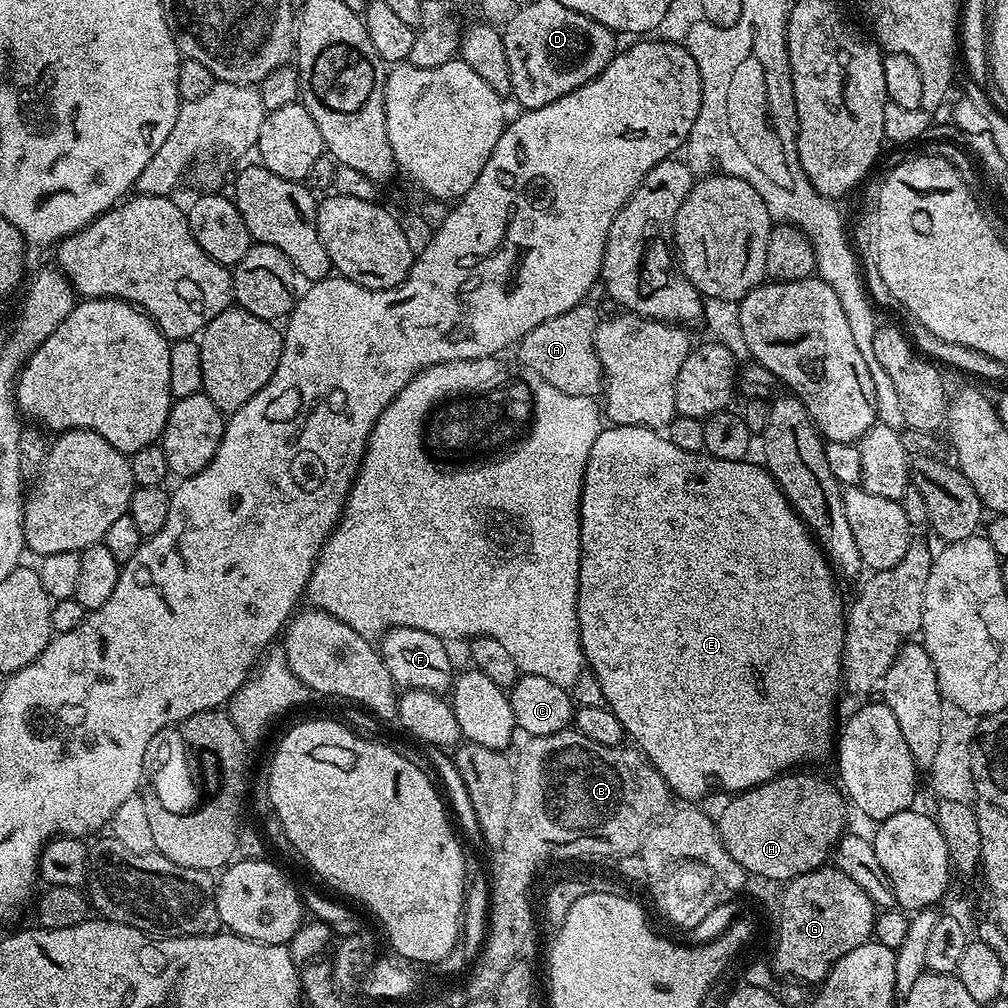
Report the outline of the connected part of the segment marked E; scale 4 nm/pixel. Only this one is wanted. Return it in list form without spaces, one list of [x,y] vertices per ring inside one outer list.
[[[608,426],[608,427],[605,427],[605,428],[604,428],[604,429],[603,429],[603,430],[601,430],[601,432],[600,432],[600,433],[599,433],[599,434],[598,434],[598,438],[597,438],[597,439],[596,439],[596,441],[595,441],[595,442],[594,442],[594,446],[593,446],[593,447],[592,447],[592,449],[591,449],[591,450],[590,450],[590,458],[589,458],[589,459],[588,459],[588,461],[587,461],[587,462],[586,462],[586,470],[585,470],[585,471],[584,471],[584,489],[583,489],[583,490],[582,490],[582,498],[581,498],[581,499],[580,499],[580,581],[579,581],[579,582],[578,582],[578,626],[579,626],[579,627],[580,627],[580,645],[581,645],[581,646],[582,646],[582,650],[583,650],[583,651],[584,651],[584,659],[585,659],[585,661],[586,661],[586,664],[587,664],[587,667],[588,667],[588,668],[589,668],[589,669],[590,669],[590,670],[591,670],[591,672],[592,672],[592,673],[593,673],[593,674],[595,674],[595,676],[596,676],[596,677],[597,677],[597,678],[598,678],[598,682],[599,682],[599,683],[600,683],[600,685],[601,685],[601,686],[602,686],[602,692],[603,692],[603,694],[604,694],[604,701],[605,701],[605,703],[606,703],[606,706],[607,706],[607,708],[609,708],[609,709],[610,709],[610,710],[611,710],[611,712],[612,712],[612,713],[614,713],[614,715],[616,715],[616,717],[617,717],[617,718],[618,718],[618,722],[622,722],[622,726],[623,726],[623,727],[624,727],[624,730],[625,730],[625,733],[627,733],[627,735],[628,735],[628,736],[629,736],[629,737],[630,737],[630,740],[631,740],[631,743],[632,743],[632,744],[633,744],[633,745],[635,745],[635,747],[636,747],[636,748],[637,748],[637,749],[639,749],[639,751],[640,751],[640,752],[641,752],[641,753],[643,753],[643,755],[644,755],[644,756],[645,756],[645,757],[646,757],[646,759],[647,759],[647,761],[648,761],[648,763],[649,763],[649,764],[651,764],[651,765],[652,765],[652,767],[653,767],[653,768],[655,768],[655,769],[656,769],[656,772],[657,772],[657,773],[658,773],[658,775],[659,775],[659,776],[661,776],[661,777],[662,777],[662,778],[663,778],[663,780],[665,780],[665,781],[666,781],[666,783],[668,783],[668,790],[669,790],[669,793],[671,793],[671,795],[672,795],[672,796],[673,796],[673,797],[676,797],[676,796],[681,796],[681,798],[682,798],[682,799],[684,799],[684,802],[700,802],[700,801],[696,801],[696,800],[700,800],[700,799],[702,799],[702,798],[703,798],[703,796],[708,796],[708,795],[710,795],[710,794],[711,794],[711,792],[728,792],[728,793],[727,793],[727,794],[739,794],[739,793],[742,793],[742,792],[746,792],[746,791],[748,791],[748,789],[750,789],[750,788],[757,788],[757,787],[758,787],[758,786],[759,786],[759,784],[765,784],[765,782],[767,782],[767,780],[775,780],[775,779],[776,779],[776,777],[777,777],[777,776],[779,776],[779,775],[781,775],[781,774],[784,774],[784,773],[787,773],[787,772],[788,772],[788,771],[789,771],[789,770],[792,770],[792,769],[795,769],[795,768],[792,768],[792,767],[794,767],[794,766],[795,766],[795,764],[804,764],[804,763],[806,763],[806,762],[807,762],[807,760],[816,760],[816,759],[818,759],[818,758],[819,758],[819,756],[824,756],[824,755],[826,755],[826,754],[827,754],[827,752],[828,752],[828,747],[830,747],[830,746],[831,746],[831,744],[832,744],[832,747],[833,747],[833,744],[834,744],[834,730],[833,730],[833,734],[832,734],[832,707],[834,707],[834,706],[835,706],[835,704],[836,704],[836,695],[838,695],[838,694],[839,694],[839,692],[842,692],[842,665],[843,665],[843,663],[844,663],[844,625],[845,625],[845,623],[846,623],[846,608],[845,608],[845,605],[843,605],[843,606],[842,606],[842,605],[840,605],[840,596],[839,596],[839,594],[838,594],[838,593],[836,593],[836,584],[835,584],[835,582],[834,582],[834,581],[832,581],[832,576],[833,576],[833,577],[834,577],[834,572],[833,572],[833,569],[832,569],[832,568],[831,568],[831,567],[830,567],[830,565],[829,565],[829,563],[828,563],[828,557],[827,557],[827,556],[825,556],[825,555],[824,555],[824,553],[823,553],[823,551],[822,551],[822,549],[821,549],[821,547],[820,547],[820,545],[819,545],[819,543],[817,543],[817,541],[816,541],[816,540],[815,540],[815,539],[814,539],[814,537],[813,537],[813,535],[812,535],[812,533],[811,533],[811,532],[809,532],[809,530],[808,530],[808,526],[807,526],[807,524],[805,524],[805,523],[804,523],[804,521],[803,521],[803,520],[801,520],[801,518],[800,518],[800,515],[798,515],[798,513],[797,513],[797,512],[795,512],[795,511],[794,511],[794,509],[793,509],[793,508],[792,508],[792,507],[791,507],[791,506],[790,506],[790,502],[789,502],[789,501],[788,501],[788,499],[786,499],[786,497],[785,497],[785,496],[784,496],[784,495],[783,495],[783,494],[782,494],[782,490],[781,490],[781,489],[780,489],[780,488],[779,488],[779,487],[778,487],[778,485],[777,485],[777,484],[776,484],[776,479],[774,479],[774,477],[772,477],[772,475],[770,475],[770,474],[769,474],[769,473],[768,473],[768,469],[767,469],[767,468],[765,468],[765,467],[763,467],[763,466],[761,466],[761,465],[760,465],[760,464],[759,464],[759,463],[756,463],[756,464],[757,464],[757,465],[756,465],[756,464],[748,464],[748,463],[749,463],[749,461],[748,461],[748,460],[747,460],[747,459],[742,459],[742,460],[713,460],[713,459],[711,459],[711,458],[694,458],[694,456],[693,456],[693,453],[690,453],[690,452],[683,452],[683,451],[682,451],[682,450],[678,450],[678,446],[674,446],[674,445],[673,445],[673,444],[671,444],[671,442],[669,442],[669,440],[668,440],[668,437],[667,437],[667,435],[664,435],[664,434],[661,434],[661,433],[660,433],[660,432],[659,432],[659,431],[657,431],[657,429],[654,429],[654,428],[630,428],[630,427],[627,427],[627,426]]]

